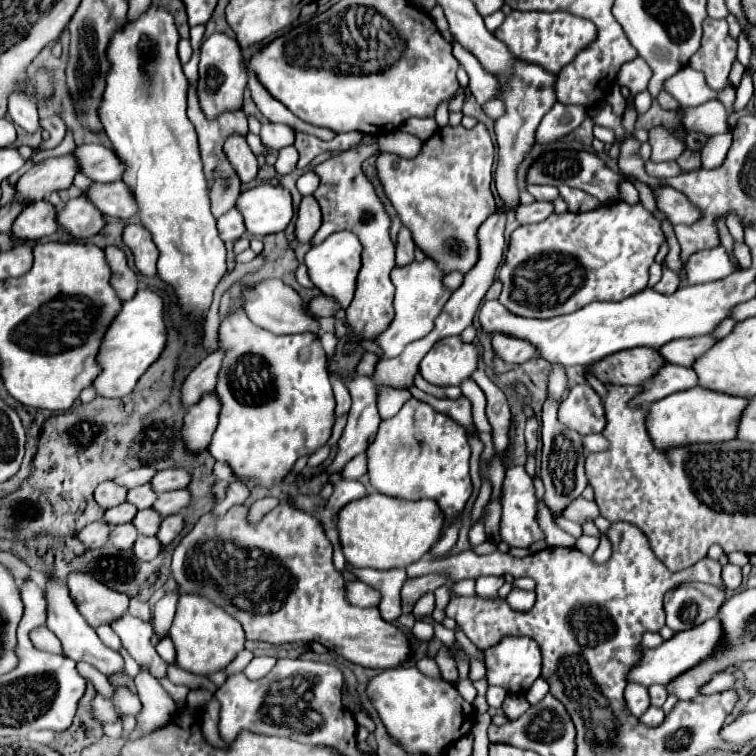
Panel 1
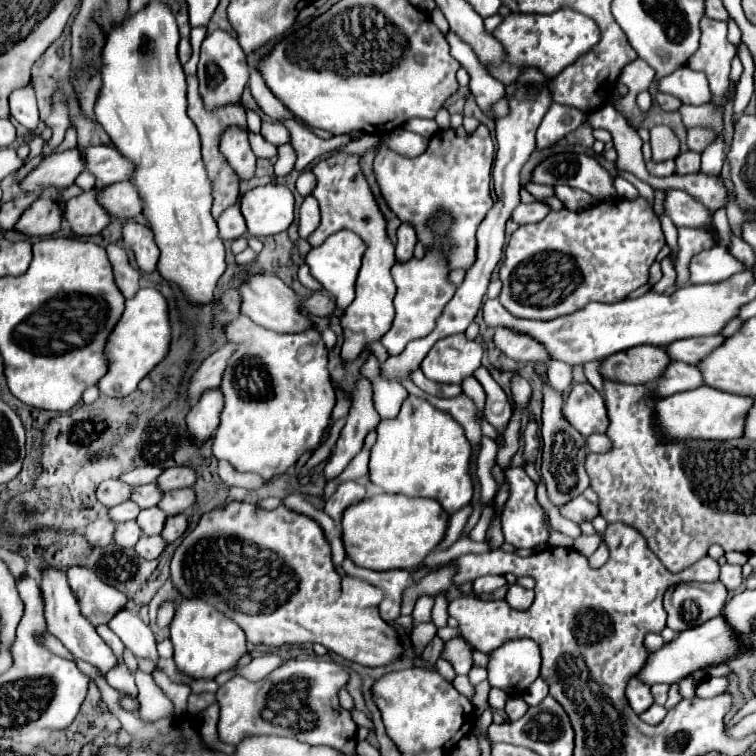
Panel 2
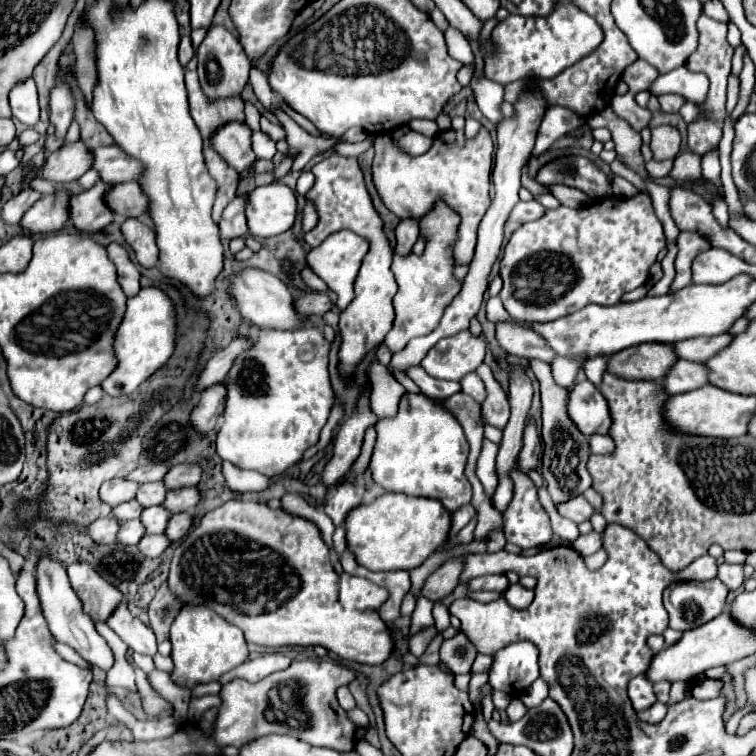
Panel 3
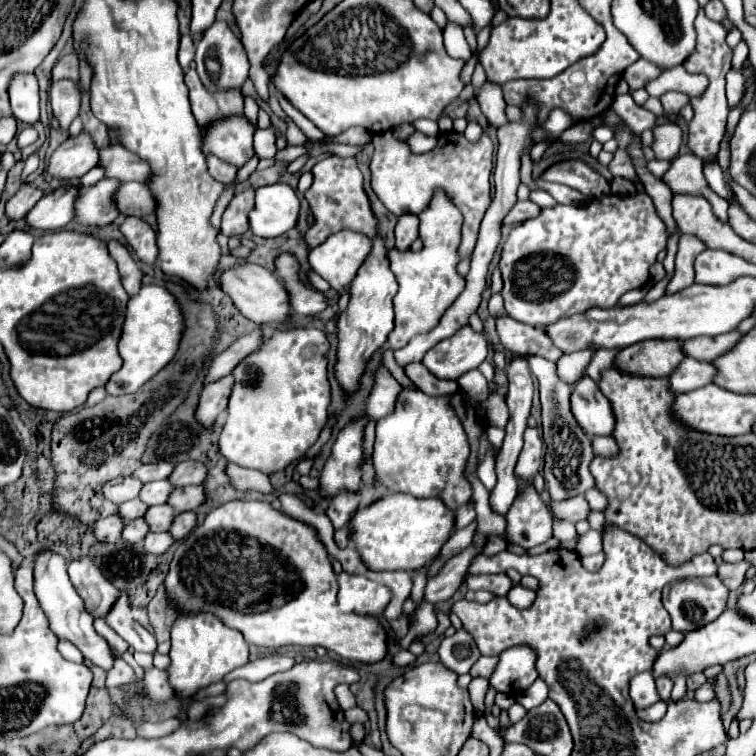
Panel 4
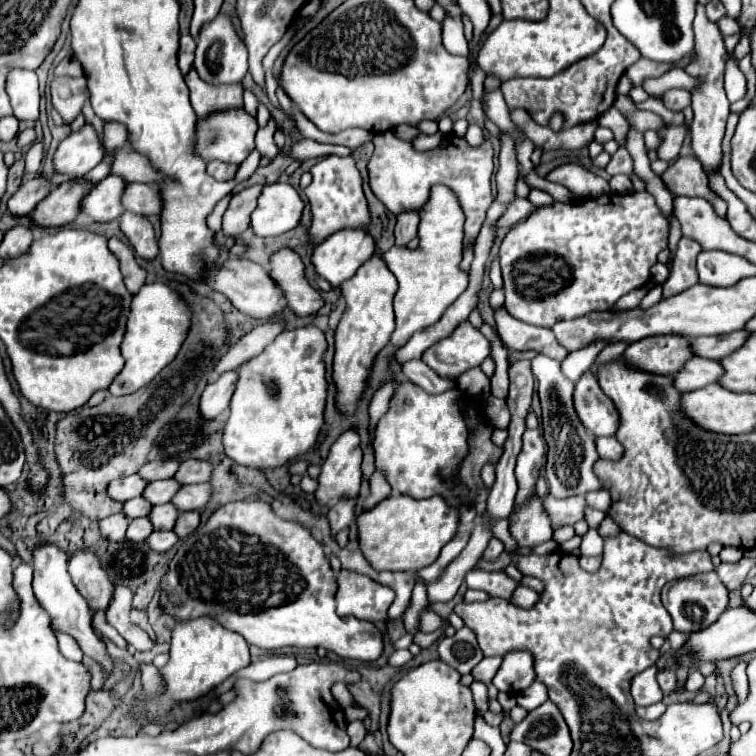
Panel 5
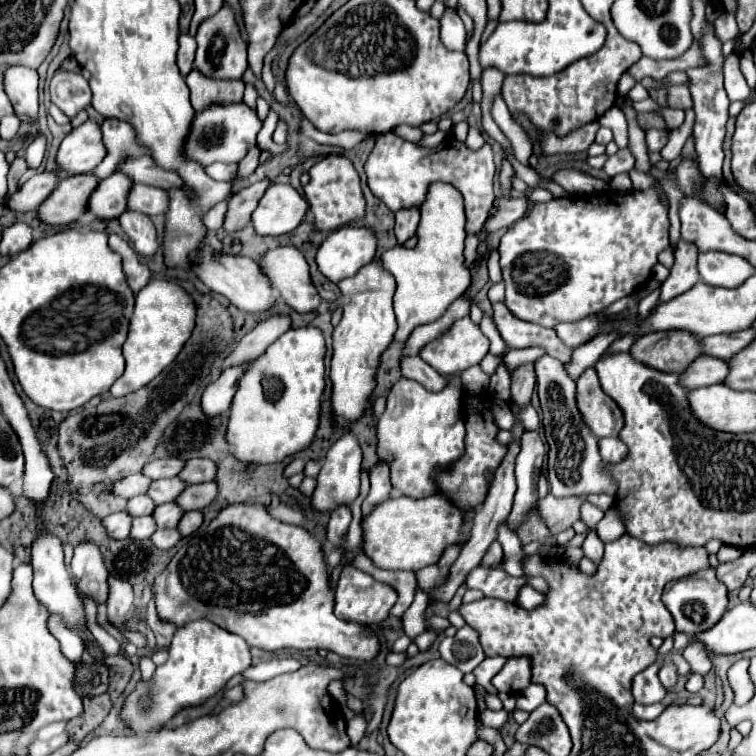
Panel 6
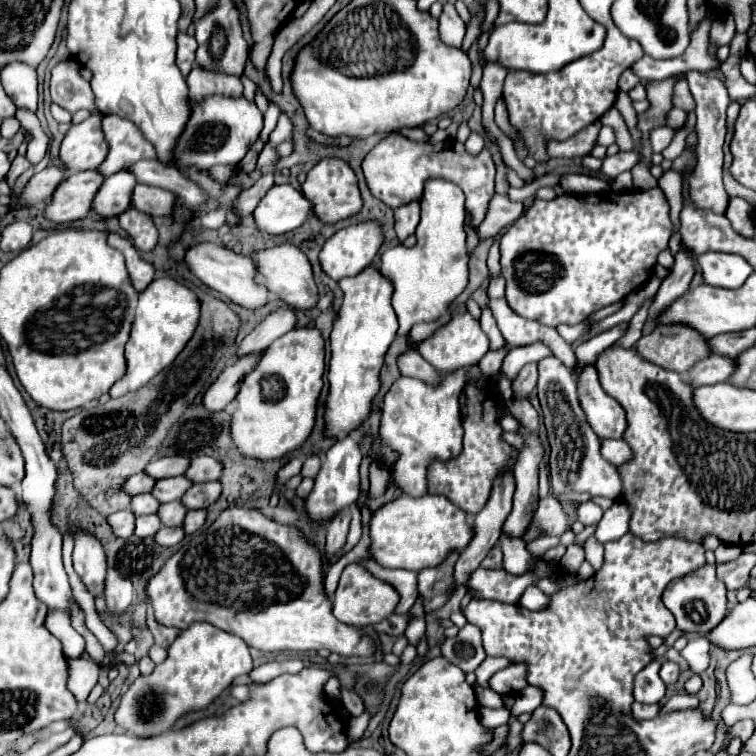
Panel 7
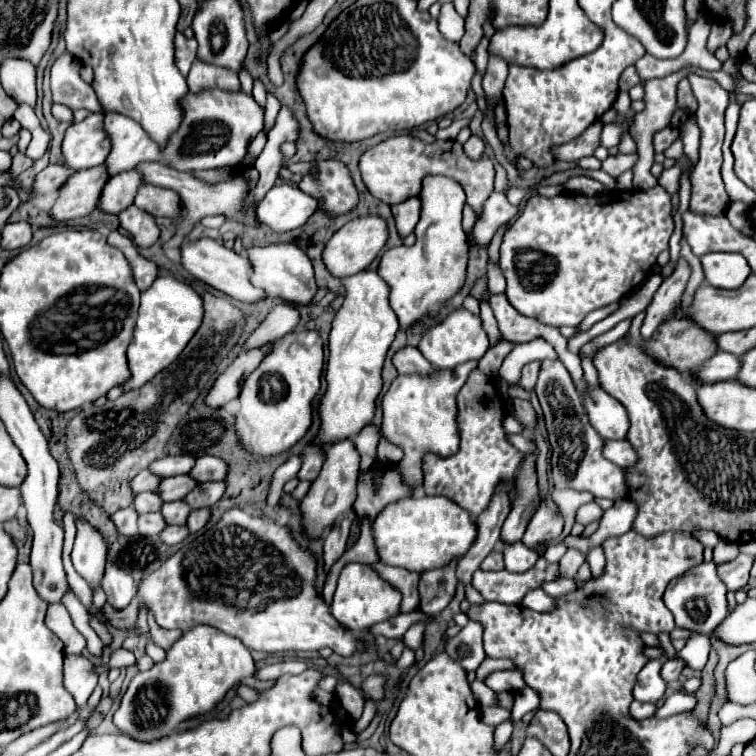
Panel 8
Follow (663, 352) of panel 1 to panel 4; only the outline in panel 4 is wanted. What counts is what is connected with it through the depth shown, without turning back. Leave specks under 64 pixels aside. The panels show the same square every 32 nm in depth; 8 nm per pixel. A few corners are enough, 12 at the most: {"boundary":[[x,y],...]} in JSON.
{"boundary":[[740,332],[684,340],[686,358],[710,362],[724,354]]}

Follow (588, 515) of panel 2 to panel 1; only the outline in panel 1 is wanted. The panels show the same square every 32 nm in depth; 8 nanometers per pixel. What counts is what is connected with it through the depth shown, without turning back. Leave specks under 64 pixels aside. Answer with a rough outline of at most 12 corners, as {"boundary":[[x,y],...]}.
{"boundary":[[576,498],[564,510],[564,518],[584,524],[596,520],[596,502]]}

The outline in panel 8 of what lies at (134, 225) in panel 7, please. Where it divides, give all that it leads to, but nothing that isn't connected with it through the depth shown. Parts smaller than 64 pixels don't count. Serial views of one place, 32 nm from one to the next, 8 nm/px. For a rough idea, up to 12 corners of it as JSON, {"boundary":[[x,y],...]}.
{"boundary":[[132,204],[120,212],[120,226],[138,248],[156,244],[152,214]]}

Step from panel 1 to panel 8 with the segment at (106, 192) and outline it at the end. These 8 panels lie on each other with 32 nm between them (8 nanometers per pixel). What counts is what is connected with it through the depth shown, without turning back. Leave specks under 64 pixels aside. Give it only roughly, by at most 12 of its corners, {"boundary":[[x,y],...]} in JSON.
{"boundary":[[142,184],[134,202],[152,216],[182,216],[180,196]]}

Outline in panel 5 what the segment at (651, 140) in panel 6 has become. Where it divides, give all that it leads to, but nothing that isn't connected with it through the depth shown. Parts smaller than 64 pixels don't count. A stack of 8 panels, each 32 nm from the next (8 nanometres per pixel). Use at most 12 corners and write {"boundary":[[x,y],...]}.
{"boundary":[[646,130],[643,133],[648,156],[654,160],[658,134],[656,130]]}

